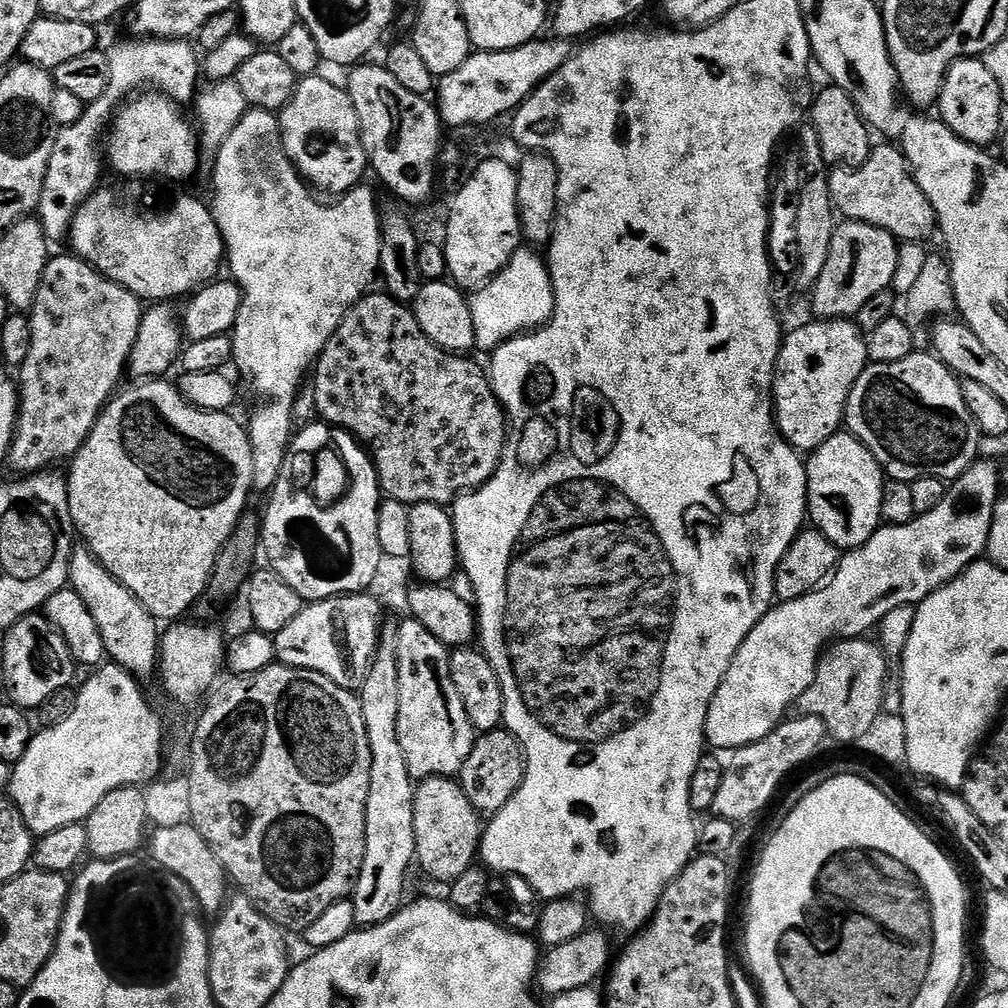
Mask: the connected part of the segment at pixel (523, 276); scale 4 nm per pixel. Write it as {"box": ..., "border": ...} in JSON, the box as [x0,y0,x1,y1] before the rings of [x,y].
{"box":[471,247,556,350],"border":[[[521,247],[494,279],[480,285],[471,293],[477,349],[495,350],[499,344],[506,343],[513,336],[533,331],[551,320],[552,312],[556,308],[556,299],[548,265],[531,251],[535,252],[531,247]]]}

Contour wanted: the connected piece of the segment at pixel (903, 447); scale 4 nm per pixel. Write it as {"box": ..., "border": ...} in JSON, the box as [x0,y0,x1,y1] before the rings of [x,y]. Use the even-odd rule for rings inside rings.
{"box":[844,350,982,482],"border":[[[913,350],[906,358],[902,358],[902,362],[869,363],[858,382],[854,382],[854,390],[850,390],[844,411],[844,424],[847,431],[860,439],[870,454],[874,454],[884,469],[885,477],[911,482],[923,476],[933,476],[951,482],[976,463],[976,451],[980,448],[982,436],[966,406],[958,377],[935,354],[920,351]]]}

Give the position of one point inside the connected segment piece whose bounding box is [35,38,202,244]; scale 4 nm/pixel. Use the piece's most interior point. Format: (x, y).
(170, 66)

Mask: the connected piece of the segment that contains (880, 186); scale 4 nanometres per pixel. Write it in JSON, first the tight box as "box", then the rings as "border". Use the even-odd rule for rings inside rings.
{"box":[827,142,938,242],"border":[[[892,142],[880,143],[873,147],[862,166],[849,169],[836,166],[827,173],[832,207],[844,220],[878,226],[896,237],[897,241],[924,242],[938,228],[934,206],[930,206],[930,200],[926,194],[922,194],[908,160],[899,147]]]}

